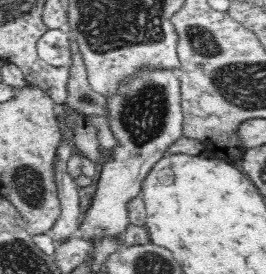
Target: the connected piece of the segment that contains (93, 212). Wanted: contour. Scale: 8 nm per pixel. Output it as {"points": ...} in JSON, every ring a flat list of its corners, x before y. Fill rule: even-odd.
{"points":[[137,67,135,73,127,79,121,79,117,85,117,91,109,97,105,97,105,120,117,140,117,145,107,149,107,157,101,163,101,173,97,183,97,189,92,202,85,211,85,216,78,225,79,236,83,240,97,245,107,238,111,240,123,239,127,226,130,224,128,205,141,192,141,183,151,167,166,155,167,149,172,143,183,136,184,115,181,107,181,88,176,70,164,67]]}

